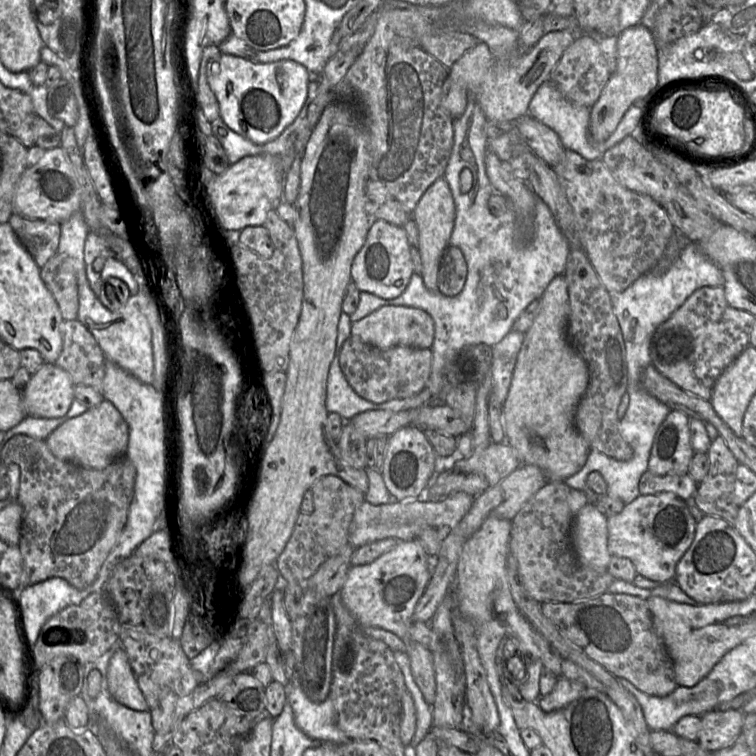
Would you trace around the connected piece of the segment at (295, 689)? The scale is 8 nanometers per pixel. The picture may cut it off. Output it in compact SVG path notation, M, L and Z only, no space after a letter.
M293 653L292 656L283 655L283 665L289 680L285 686L287 702L291 706L297 728L307 737L322 743L341 745L350 740L335 724L330 697L316 703L302 690Z

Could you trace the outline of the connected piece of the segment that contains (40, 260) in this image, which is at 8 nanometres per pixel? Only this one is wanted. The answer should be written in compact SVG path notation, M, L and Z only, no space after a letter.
M12 214L8 220L20 243L42 268L57 253L61 223Z

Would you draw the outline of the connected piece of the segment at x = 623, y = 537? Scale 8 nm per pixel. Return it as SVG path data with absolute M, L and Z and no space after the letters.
M674 494L640 495L625 505L621 512L608 518L608 551L611 556L627 558L635 566L638 576L663 584L673 582L676 565L690 547L695 536L697 522L691 515L685 500Z

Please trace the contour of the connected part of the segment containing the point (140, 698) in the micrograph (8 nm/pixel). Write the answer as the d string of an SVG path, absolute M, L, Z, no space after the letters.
M123 647L110 659L107 678L109 693L116 702L136 711L149 709Z

